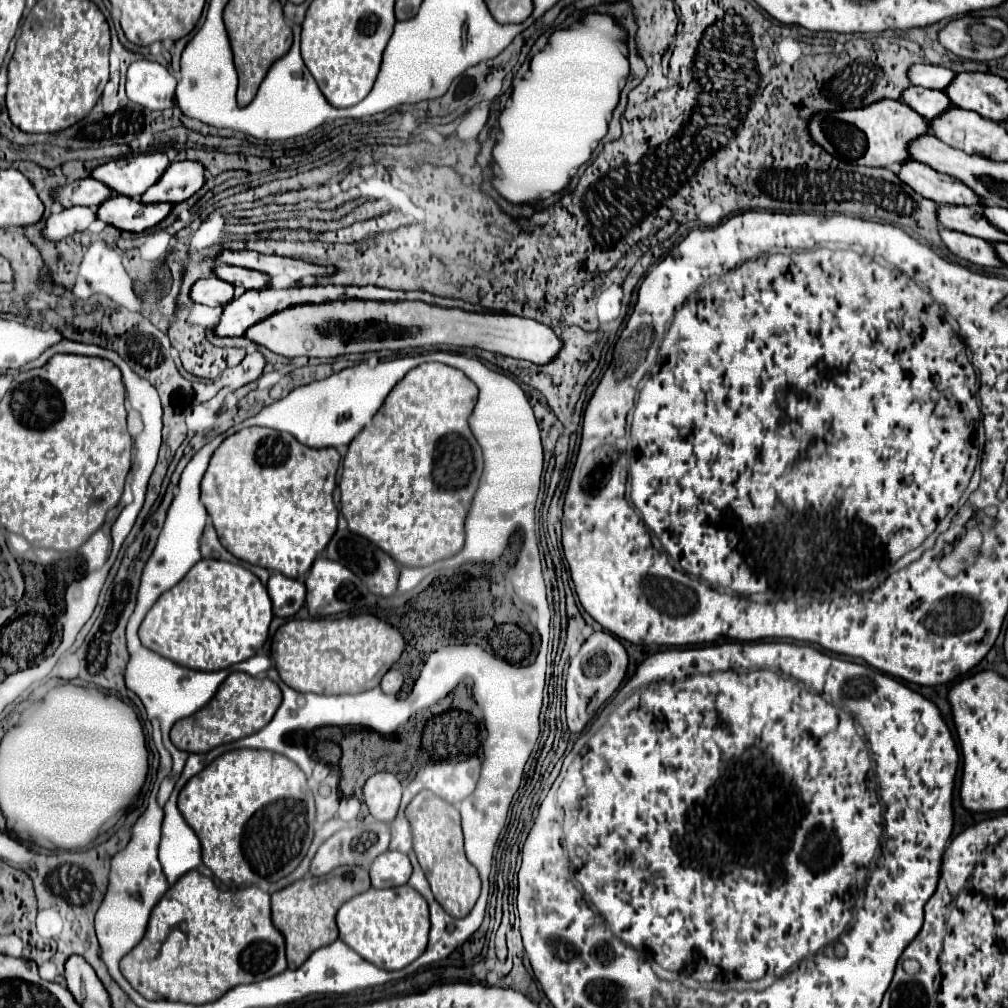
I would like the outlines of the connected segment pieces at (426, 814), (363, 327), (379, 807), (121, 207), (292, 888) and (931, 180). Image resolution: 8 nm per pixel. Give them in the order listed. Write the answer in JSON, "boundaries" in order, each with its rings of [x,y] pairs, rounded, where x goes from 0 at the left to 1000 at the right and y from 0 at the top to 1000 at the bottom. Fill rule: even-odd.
{"boundaries":[[[[422,784],[408,794],[402,808],[410,823],[410,843],[424,869],[424,875],[428,877],[432,893],[447,909],[461,911],[476,889],[478,876],[473,861],[463,853],[459,845],[459,825],[457,825],[455,804],[449,798]]],[[[342,298],[322,300],[318,304],[289,304],[265,317],[249,323],[243,331],[247,337],[265,343],[269,349],[293,355],[334,355],[348,349],[400,347],[412,343],[471,343],[491,351],[525,357],[529,361],[549,359],[559,339],[553,331],[525,315],[505,312],[473,312],[451,306],[428,304],[422,300],[370,300]]],[[[374,766],[362,776],[360,794],[370,812],[390,815],[398,796],[398,776],[388,766]]],[[[116,192],[98,204],[96,214],[118,228],[142,230],[164,218],[170,206],[172,204],[168,204],[168,200],[152,200],[152,204],[142,204],[138,198]]],[[[340,859],[324,867],[322,871],[311,871],[309,867],[301,873],[287,877],[285,881],[273,885],[269,889],[269,903],[271,903],[271,917],[283,929],[285,937],[285,954],[289,962],[295,962],[314,940],[328,937],[336,931],[336,923],[332,917],[332,907],[350,889],[364,885],[368,881],[366,865],[358,859]]],[[[902,159],[894,165],[892,177],[908,190],[930,202],[977,204],[977,198],[971,192],[965,192],[965,188],[961,188],[961,185],[955,181],[949,181],[949,177],[934,173],[908,159]]]]}

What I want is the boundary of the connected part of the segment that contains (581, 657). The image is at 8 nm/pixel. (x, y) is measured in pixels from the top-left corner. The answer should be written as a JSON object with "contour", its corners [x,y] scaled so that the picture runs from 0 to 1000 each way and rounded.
{"contour":[[[588,627],[586,633],[580,635],[576,645],[566,653],[563,665],[563,718],[568,728],[578,726],[582,716],[590,710],[590,706],[602,696],[602,692],[616,681],[622,669],[622,645],[620,641],[604,627]]]}

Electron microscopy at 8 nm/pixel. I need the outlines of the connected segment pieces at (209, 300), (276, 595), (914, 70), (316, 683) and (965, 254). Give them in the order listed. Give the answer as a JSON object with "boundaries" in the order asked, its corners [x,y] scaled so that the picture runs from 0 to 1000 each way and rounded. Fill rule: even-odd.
{"boundaries":[[[[215,274],[195,278],[189,286],[189,298],[203,304],[223,304],[233,294],[233,286],[227,280],[221,280]]],[[[277,567],[269,569],[265,577],[267,591],[271,595],[271,609],[277,613],[287,613],[297,607],[303,597],[303,579],[291,573],[285,573]]],[[[908,63],[902,67],[904,83],[922,87],[922,89],[938,89],[941,81],[945,81],[947,71],[938,65],[926,65],[926,63]]],[[[370,609],[342,611],[334,615],[289,615],[275,625],[269,637],[269,651],[275,657],[279,675],[299,688],[356,688],[374,683],[382,667],[398,653],[400,645],[402,635],[398,627]]],[[[939,226],[934,228],[934,236],[939,242],[939,246],[955,258],[961,258],[971,264],[985,264],[985,266],[997,264],[993,256],[989,256],[989,250],[985,248],[983,240],[977,240],[973,236],[965,236],[953,230],[945,230]]]]}

